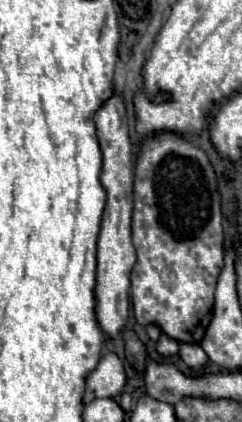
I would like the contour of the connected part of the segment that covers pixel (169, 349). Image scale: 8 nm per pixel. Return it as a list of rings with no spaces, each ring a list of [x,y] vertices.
[[[162,334],[162,336],[156,340],[154,348],[156,348],[156,352],[158,352],[160,356],[166,356],[166,358],[168,358],[168,356],[176,356],[176,354],[178,354],[180,344],[174,342],[172,338],[168,338],[166,334]]]

